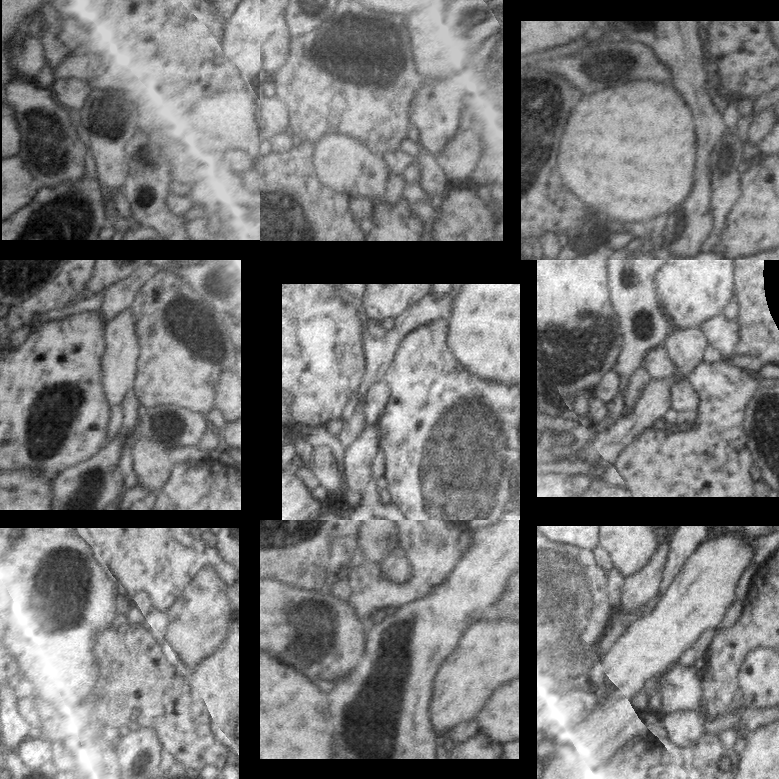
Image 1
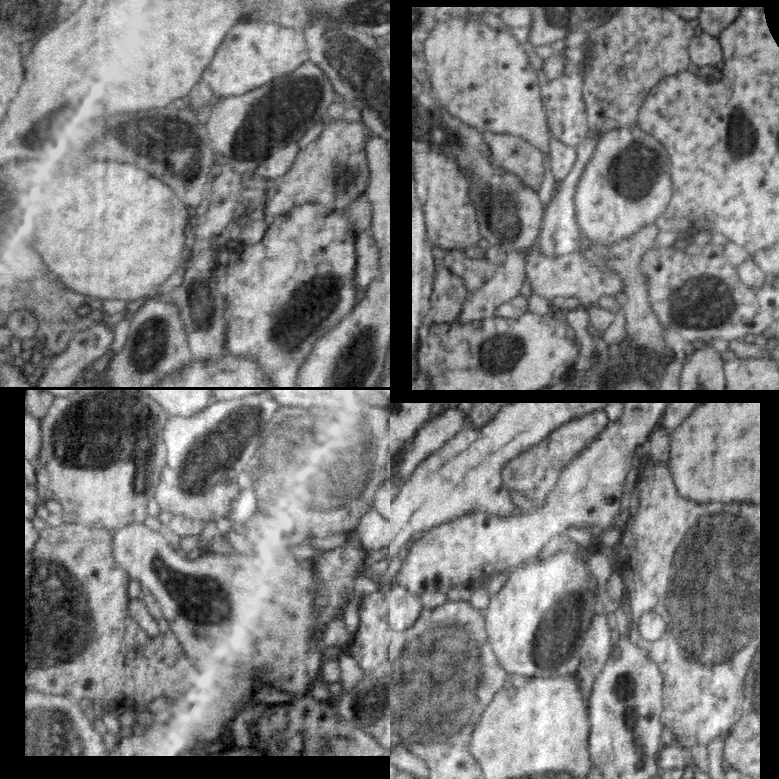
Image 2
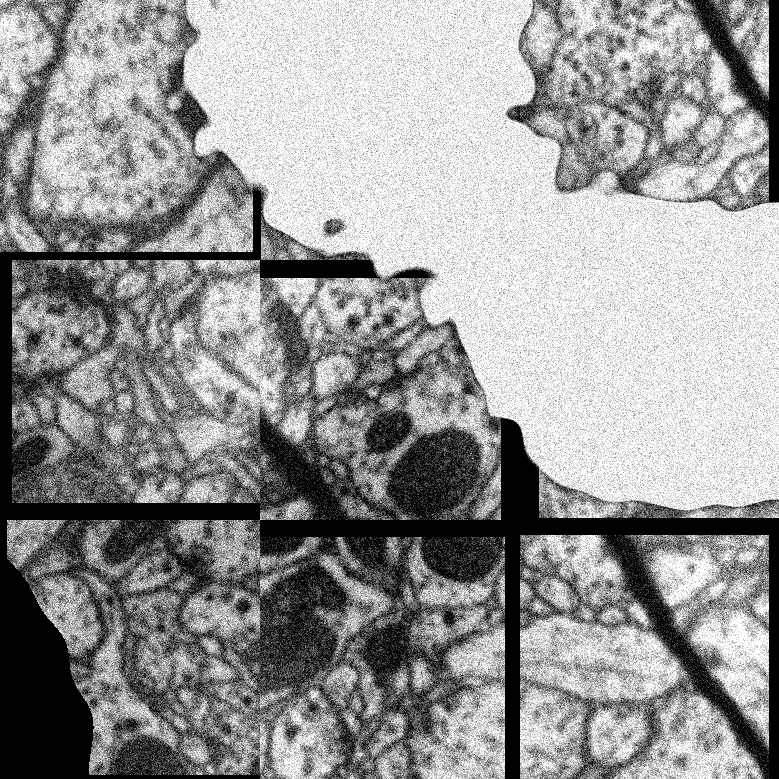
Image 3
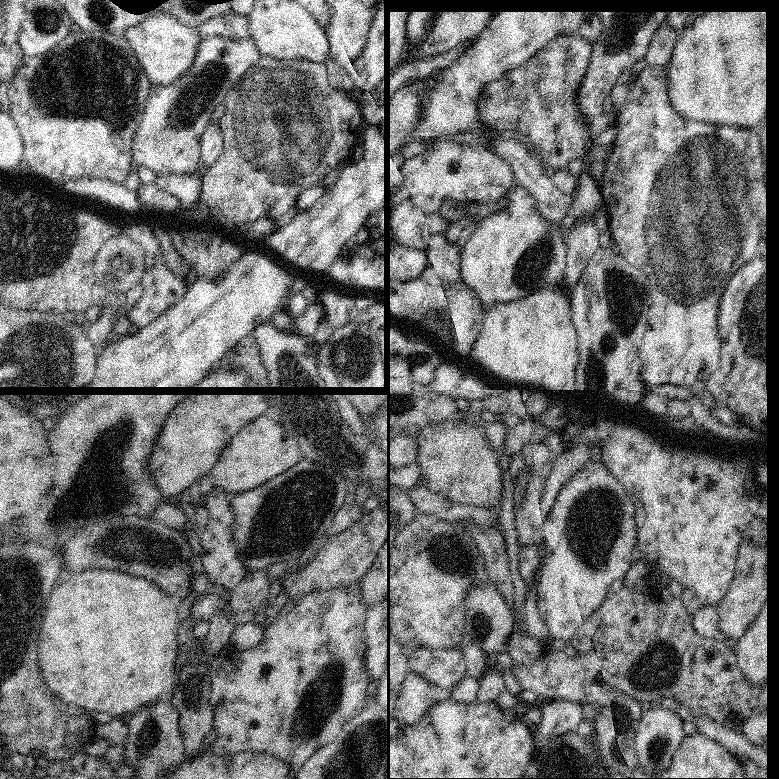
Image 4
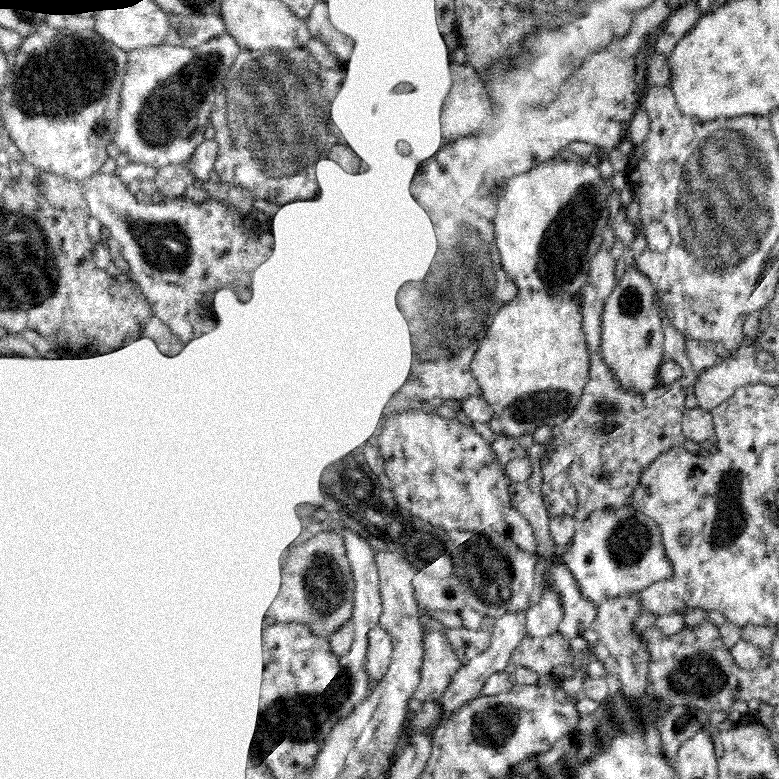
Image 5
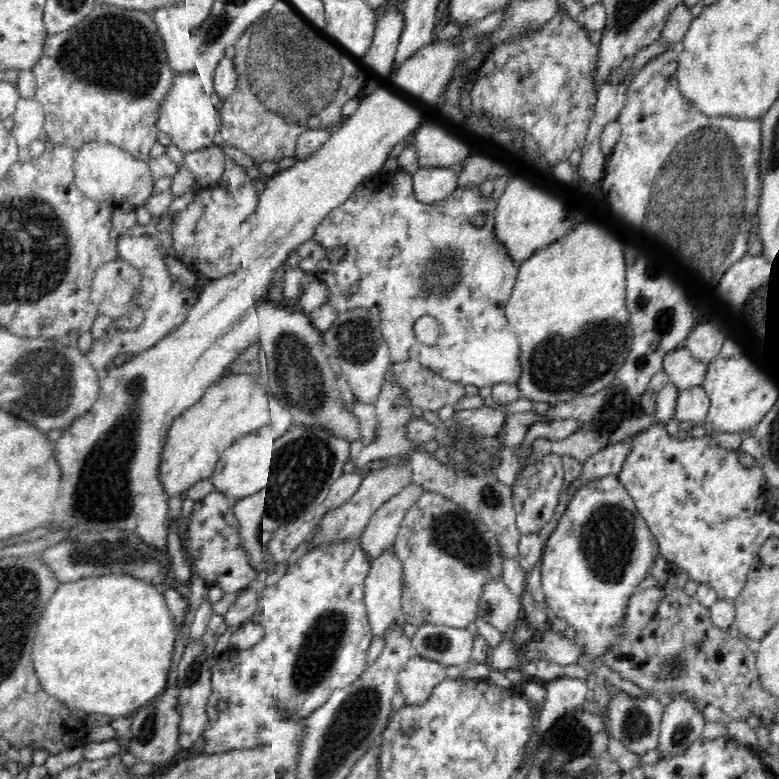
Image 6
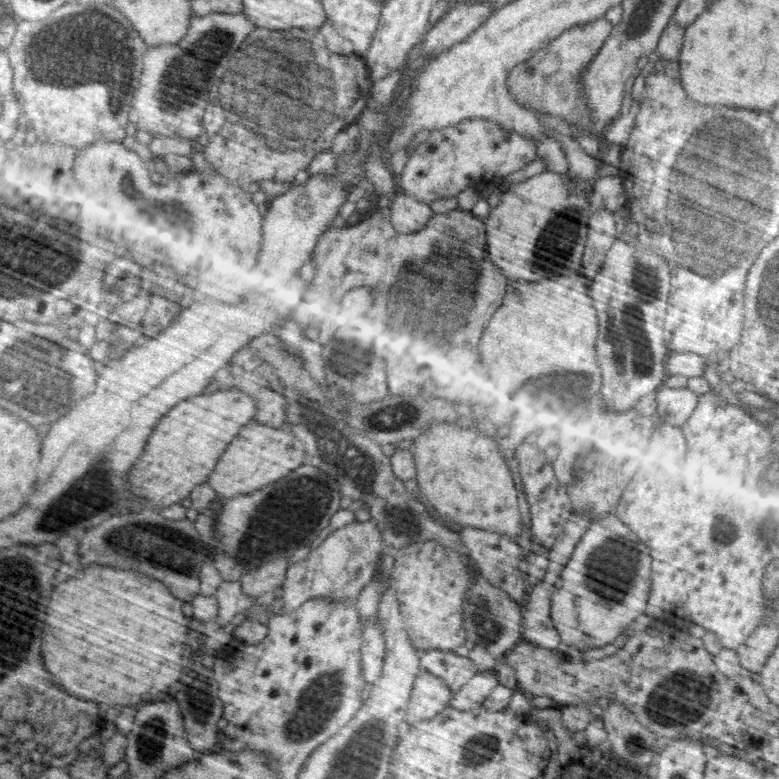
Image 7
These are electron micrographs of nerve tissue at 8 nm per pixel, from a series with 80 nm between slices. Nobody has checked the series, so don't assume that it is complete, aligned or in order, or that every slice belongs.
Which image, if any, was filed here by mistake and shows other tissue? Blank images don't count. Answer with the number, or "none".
3

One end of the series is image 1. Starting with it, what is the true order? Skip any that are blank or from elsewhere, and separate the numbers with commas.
1, 6, 4, 7, 2, 5

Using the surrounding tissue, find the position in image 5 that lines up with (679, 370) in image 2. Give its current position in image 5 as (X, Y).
(671, 742)

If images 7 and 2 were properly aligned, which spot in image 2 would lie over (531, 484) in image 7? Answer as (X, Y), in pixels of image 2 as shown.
(550, 88)

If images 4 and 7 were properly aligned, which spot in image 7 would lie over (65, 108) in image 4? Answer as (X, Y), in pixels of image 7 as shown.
(65, 73)

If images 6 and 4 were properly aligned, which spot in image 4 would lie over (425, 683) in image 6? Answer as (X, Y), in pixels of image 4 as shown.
(419, 709)

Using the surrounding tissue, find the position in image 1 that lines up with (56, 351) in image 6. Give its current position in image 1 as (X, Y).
(321, 599)

